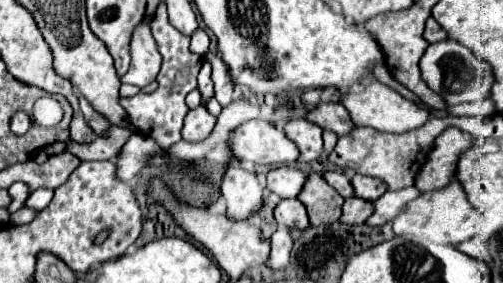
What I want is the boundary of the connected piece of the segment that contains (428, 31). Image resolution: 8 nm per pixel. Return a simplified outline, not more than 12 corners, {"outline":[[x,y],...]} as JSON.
{"outline":[[433,17],[425,25],[429,43],[449,37],[447,31]]}

